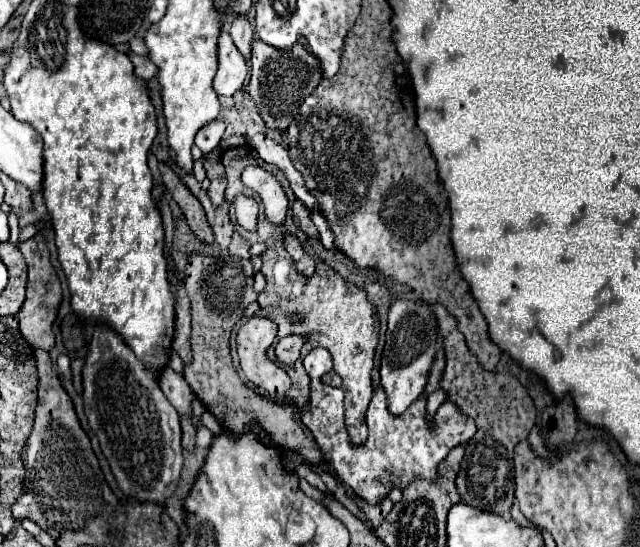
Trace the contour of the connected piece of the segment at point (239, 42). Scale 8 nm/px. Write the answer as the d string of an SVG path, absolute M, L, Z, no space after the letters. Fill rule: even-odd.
M236 16L234 22L232 22L232 26L230 26L230 36L232 36L236 48L240 50L240 54L242 54L246 60L250 60L248 54L250 54L252 34L254 34L252 22L250 22L246 16Z

